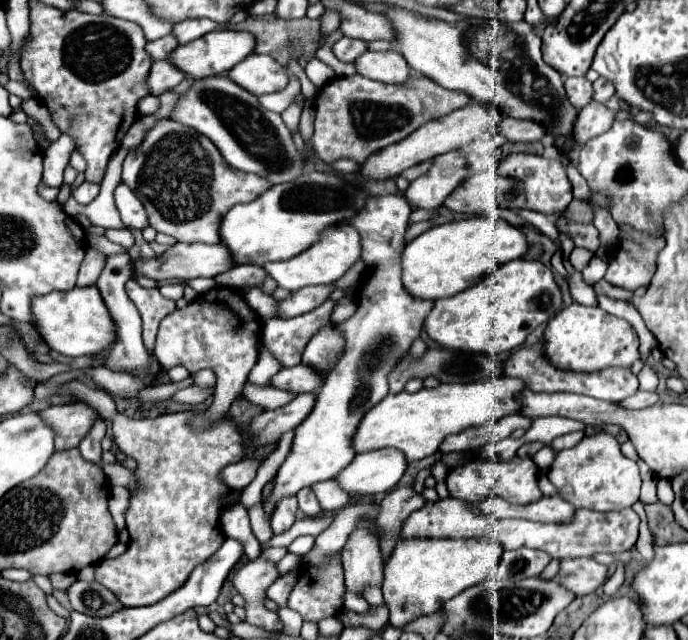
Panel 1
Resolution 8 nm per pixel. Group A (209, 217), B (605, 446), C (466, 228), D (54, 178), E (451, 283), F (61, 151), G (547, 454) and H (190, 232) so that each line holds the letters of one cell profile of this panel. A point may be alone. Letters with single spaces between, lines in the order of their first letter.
A H
B
C E
D F
G

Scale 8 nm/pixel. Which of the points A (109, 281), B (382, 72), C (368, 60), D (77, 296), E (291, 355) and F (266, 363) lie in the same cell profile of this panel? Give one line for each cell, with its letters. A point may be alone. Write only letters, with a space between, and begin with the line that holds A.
A
B C
D
E
F

